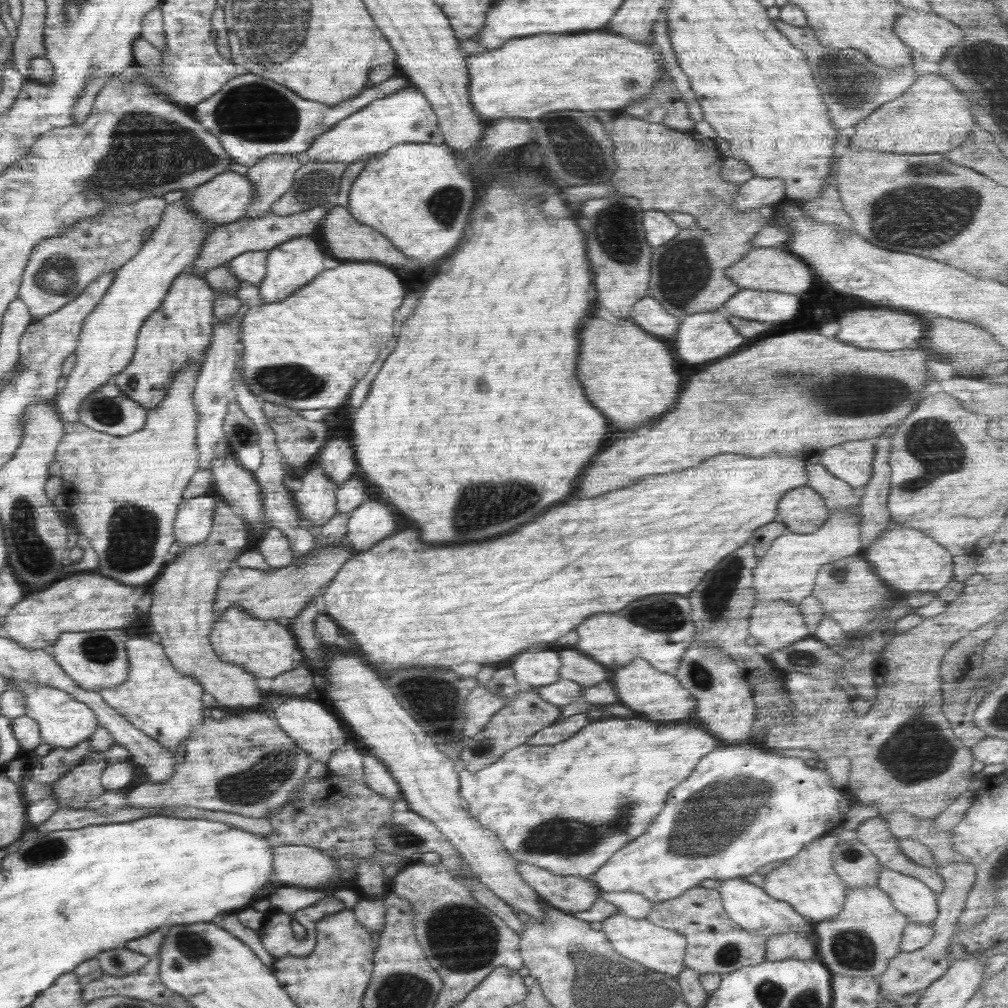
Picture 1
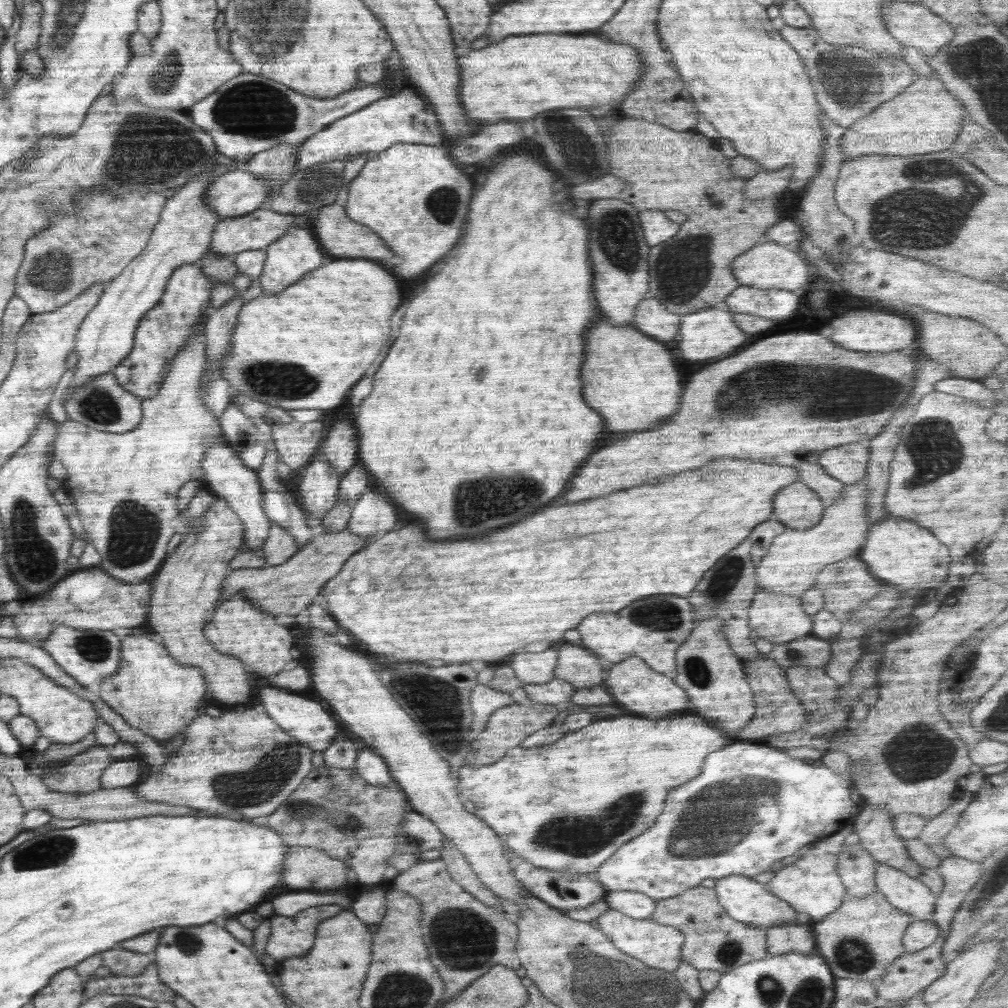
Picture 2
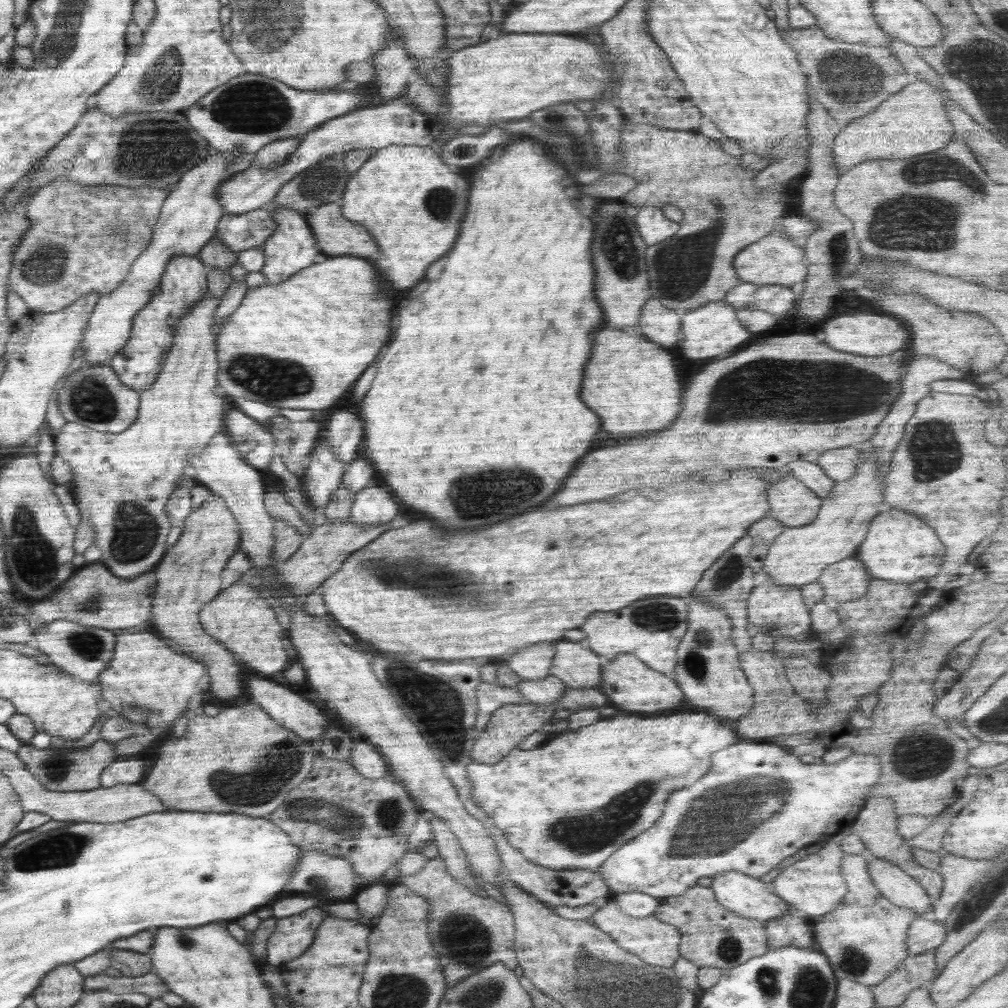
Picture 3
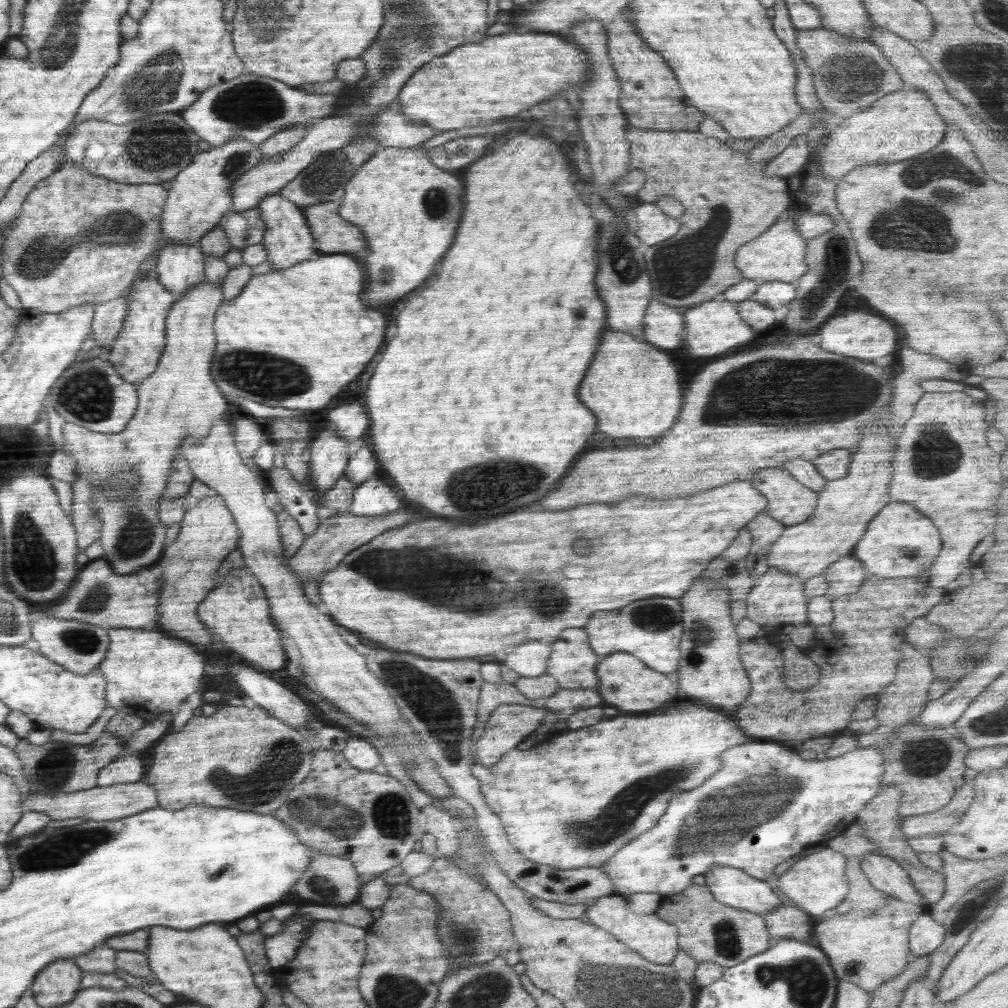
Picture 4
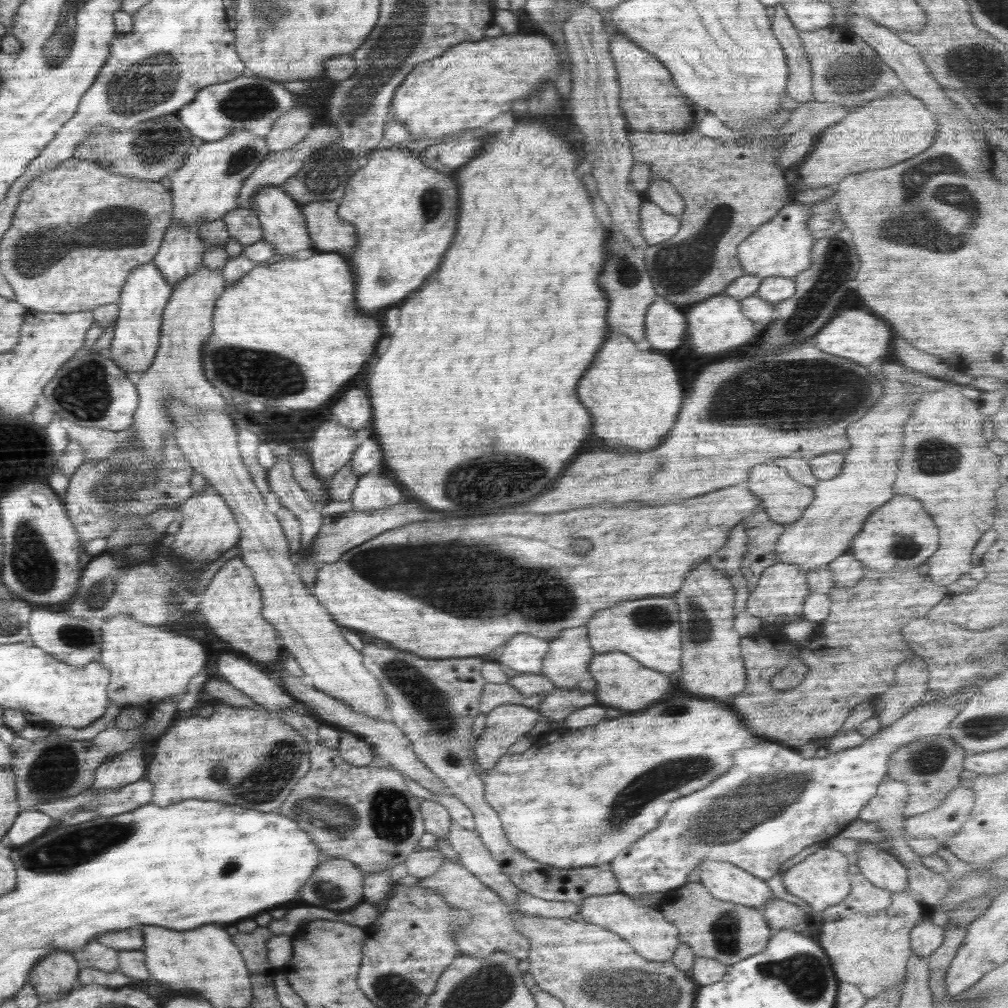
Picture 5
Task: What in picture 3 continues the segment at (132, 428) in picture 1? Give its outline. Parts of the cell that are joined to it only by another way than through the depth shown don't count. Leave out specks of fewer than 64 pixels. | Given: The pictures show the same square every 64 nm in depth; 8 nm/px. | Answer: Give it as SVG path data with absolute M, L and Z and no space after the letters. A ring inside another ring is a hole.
M109 365L84 366L76 370L57 384L54 397L68 423L86 424L98 432L124 432L138 418L138 391L122 384Z

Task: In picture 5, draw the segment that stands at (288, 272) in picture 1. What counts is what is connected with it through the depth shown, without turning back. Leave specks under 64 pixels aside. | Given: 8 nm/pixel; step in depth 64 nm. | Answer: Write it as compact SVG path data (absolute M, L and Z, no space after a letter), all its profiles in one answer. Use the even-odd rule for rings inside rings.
M281 186L260 188L260 192L252 196L248 208L252 209L258 218L263 231L263 242L274 247L274 253L280 256L280 260L296 260L298 252L314 249L300 204L296 203L292 196L288 196Z

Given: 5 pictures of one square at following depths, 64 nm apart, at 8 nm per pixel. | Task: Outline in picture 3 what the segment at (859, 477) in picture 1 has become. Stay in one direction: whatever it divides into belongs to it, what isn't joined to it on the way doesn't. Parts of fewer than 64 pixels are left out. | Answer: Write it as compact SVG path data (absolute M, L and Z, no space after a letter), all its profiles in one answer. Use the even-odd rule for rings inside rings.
M854 445L824 451L815 463L835 481L850 480L858 470L861 446Z

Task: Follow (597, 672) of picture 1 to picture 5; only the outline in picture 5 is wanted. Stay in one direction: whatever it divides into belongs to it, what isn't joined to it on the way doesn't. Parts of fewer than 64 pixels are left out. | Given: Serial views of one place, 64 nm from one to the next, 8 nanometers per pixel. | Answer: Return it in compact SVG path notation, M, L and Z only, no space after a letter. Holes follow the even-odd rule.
M558 636L549 640L540 672L550 678L558 689L574 689L592 694L596 679L588 673L588 664L595 654L585 636L576 642Z

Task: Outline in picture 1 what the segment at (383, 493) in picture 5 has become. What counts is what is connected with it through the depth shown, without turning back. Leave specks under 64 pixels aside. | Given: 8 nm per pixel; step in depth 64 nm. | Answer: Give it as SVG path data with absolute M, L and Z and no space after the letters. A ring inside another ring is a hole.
M364 500L354 512L350 514L347 522L348 546L352 555L364 552L372 548L376 542L394 533L394 518L392 512L376 502L376 500Z

